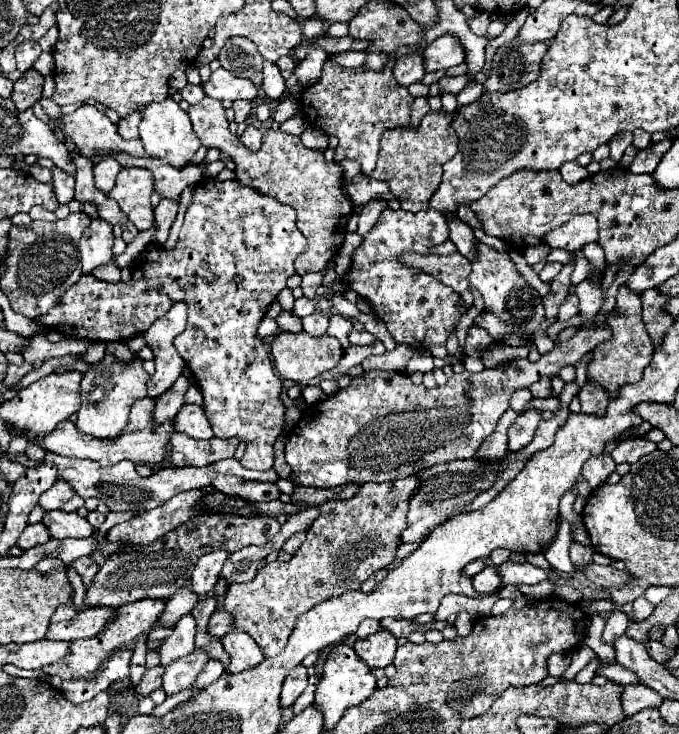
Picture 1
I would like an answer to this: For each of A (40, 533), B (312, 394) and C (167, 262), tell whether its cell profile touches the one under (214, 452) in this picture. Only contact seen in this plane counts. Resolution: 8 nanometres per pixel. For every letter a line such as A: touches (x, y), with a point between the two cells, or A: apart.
A: apart
B: apart
C: touches (228, 437)

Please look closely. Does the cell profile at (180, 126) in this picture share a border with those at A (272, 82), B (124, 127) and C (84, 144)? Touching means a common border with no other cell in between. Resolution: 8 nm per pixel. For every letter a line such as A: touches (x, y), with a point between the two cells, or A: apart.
A: apart
B: touches (138, 125)
C: touches (143, 147)

